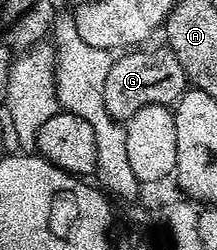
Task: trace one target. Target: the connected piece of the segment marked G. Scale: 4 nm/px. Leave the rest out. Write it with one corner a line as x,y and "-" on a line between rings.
168,47
153,51
135,49
124,52
112,62
105,77
105,109
115,120
125,123
133,114
151,105
168,106
174,104
188,88
189,80
181,69
179,58

